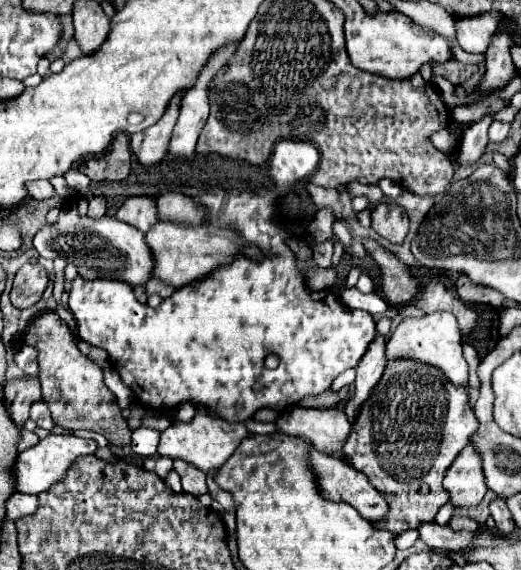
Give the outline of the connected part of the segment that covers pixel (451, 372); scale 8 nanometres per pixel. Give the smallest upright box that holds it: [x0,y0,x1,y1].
[386,313,468,389]

